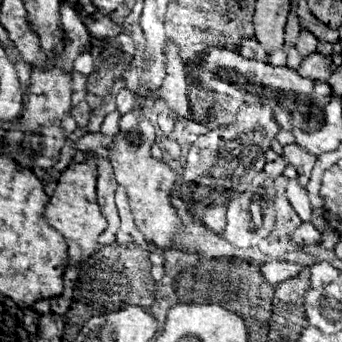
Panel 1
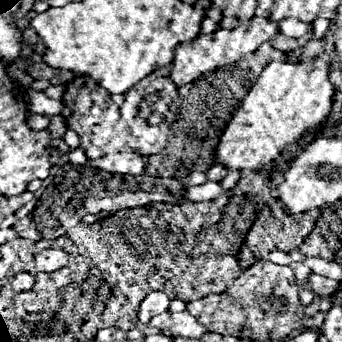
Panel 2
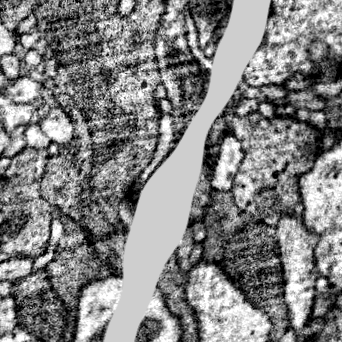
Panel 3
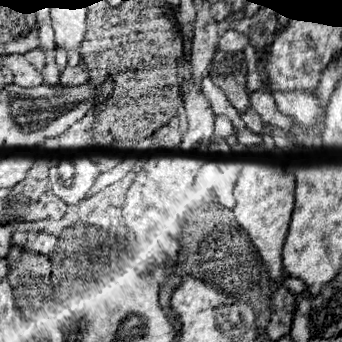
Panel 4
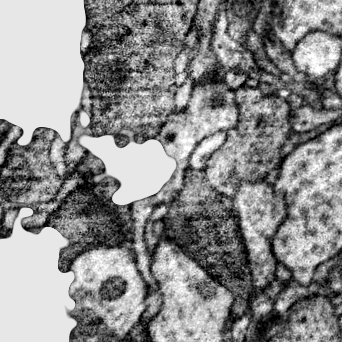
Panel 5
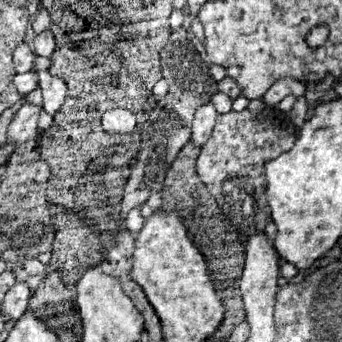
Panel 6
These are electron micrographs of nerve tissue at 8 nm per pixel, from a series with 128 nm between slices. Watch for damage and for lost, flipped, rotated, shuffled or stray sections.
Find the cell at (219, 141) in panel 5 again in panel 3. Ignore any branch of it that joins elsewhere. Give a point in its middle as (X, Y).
(230, 148)

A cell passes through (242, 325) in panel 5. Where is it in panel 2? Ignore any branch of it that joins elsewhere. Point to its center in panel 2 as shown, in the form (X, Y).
(281, 42)

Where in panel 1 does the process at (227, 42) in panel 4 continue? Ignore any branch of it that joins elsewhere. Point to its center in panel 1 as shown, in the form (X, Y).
(99, 26)

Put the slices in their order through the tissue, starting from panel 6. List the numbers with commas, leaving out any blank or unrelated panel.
6, 2, 3, 5, 4, 1

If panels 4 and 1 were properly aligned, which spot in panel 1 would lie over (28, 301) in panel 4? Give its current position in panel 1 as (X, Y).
(297, 324)

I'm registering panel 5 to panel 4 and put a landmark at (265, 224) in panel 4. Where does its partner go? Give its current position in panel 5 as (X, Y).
(257, 218)

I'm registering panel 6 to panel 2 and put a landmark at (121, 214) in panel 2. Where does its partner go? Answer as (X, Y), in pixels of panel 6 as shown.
(154, 119)

